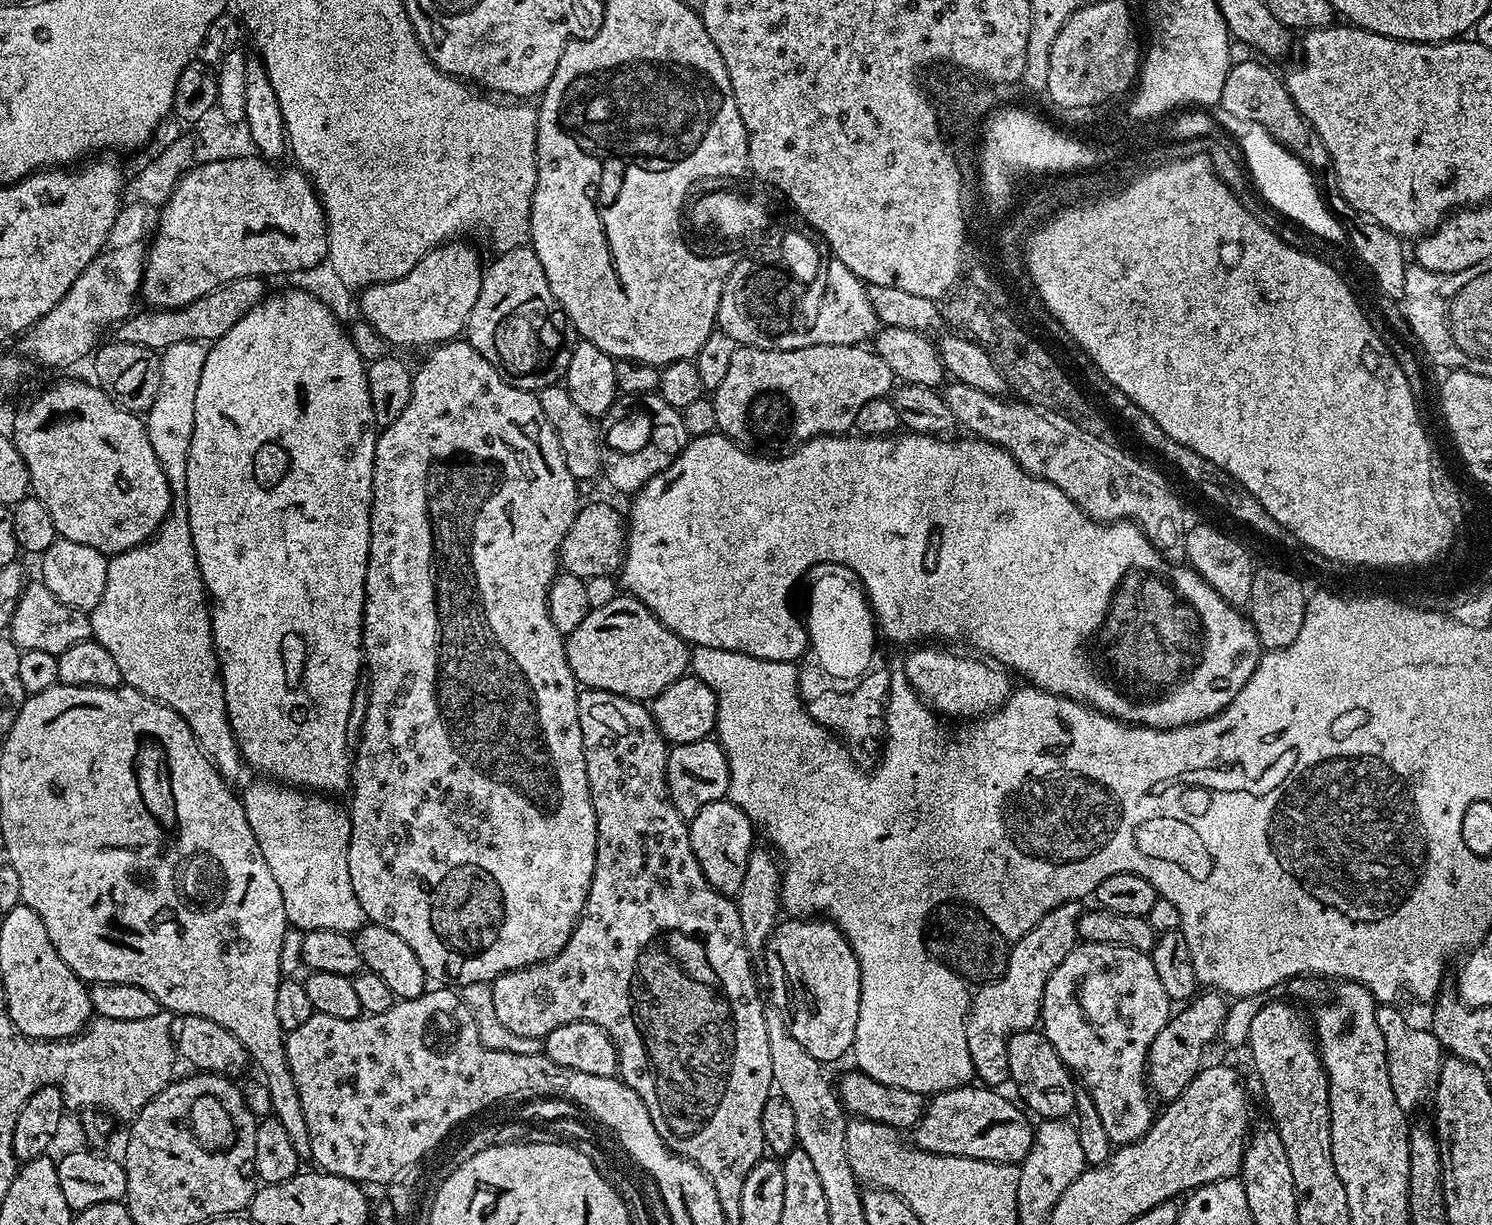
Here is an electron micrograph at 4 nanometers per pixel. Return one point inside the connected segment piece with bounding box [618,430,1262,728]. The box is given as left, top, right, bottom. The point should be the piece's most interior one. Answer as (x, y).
(951, 538)

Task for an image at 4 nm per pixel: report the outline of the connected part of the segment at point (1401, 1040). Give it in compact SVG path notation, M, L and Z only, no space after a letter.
M1377 1003L1376 1017L1378 1030L1382 1030L1382 1038L1388 1051L1388 1073L1390 1074L1390 1090L1394 1090L1394 1098L1398 1098L1398 1106L1405 1114L1412 1111L1433 1095L1440 1067L1444 1065L1446 1053L1440 1047L1438 1038L1427 1027L1412 1028L1404 1012L1396 1004Z

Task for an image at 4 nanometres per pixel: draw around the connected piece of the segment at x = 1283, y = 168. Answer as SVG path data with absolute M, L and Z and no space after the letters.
M1233 119L1231 123L1231 135L1240 146L1247 175L1264 203L1275 209L1284 220L1299 226L1305 233L1313 232L1326 242L1345 247L1348 244L1348 236L1344 227L1336 219L1326 200L1320 197L1320 192L1316 189L1317 177L1304 160L1297 153L1283 148L1262 126L1249 120Z

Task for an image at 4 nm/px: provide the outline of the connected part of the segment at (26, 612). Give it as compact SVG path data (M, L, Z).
M42 582L25 583L18 602L14 606L10 635L21 650L46 650L50 654L59 656L62 650L70 650L83 640L93 639L92 617L87 612L78 610L74 606L66 606L50 594L50 590Z

